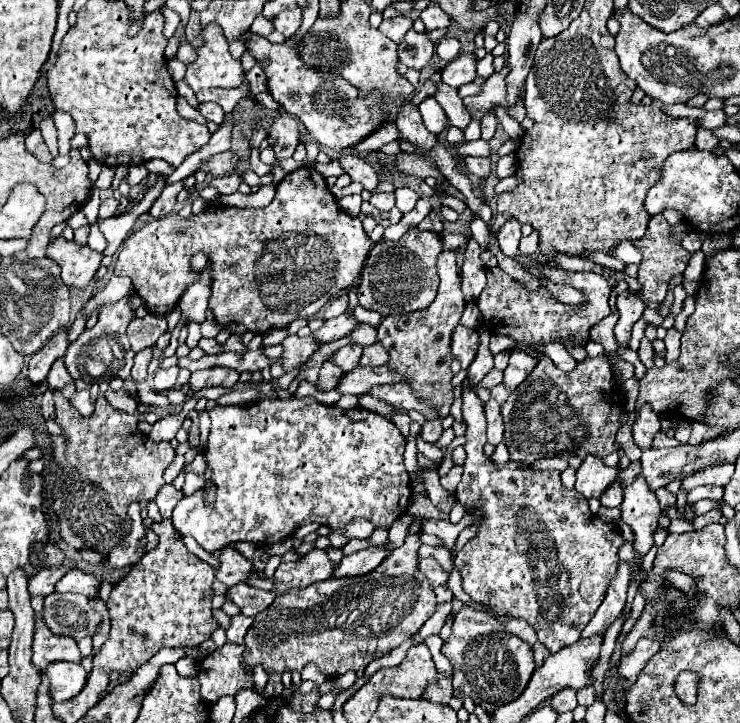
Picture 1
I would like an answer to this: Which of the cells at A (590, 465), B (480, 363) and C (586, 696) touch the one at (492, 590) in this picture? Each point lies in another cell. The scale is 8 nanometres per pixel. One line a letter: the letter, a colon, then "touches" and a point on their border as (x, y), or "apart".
A: touches (579, 495)
B: touches (469, 383)
C: apart

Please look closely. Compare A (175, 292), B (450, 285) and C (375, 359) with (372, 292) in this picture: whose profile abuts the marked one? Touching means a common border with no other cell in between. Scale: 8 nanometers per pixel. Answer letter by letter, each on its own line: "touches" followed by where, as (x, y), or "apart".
A: touches (363, 265)
B: touches (431, 301)
C: apart

